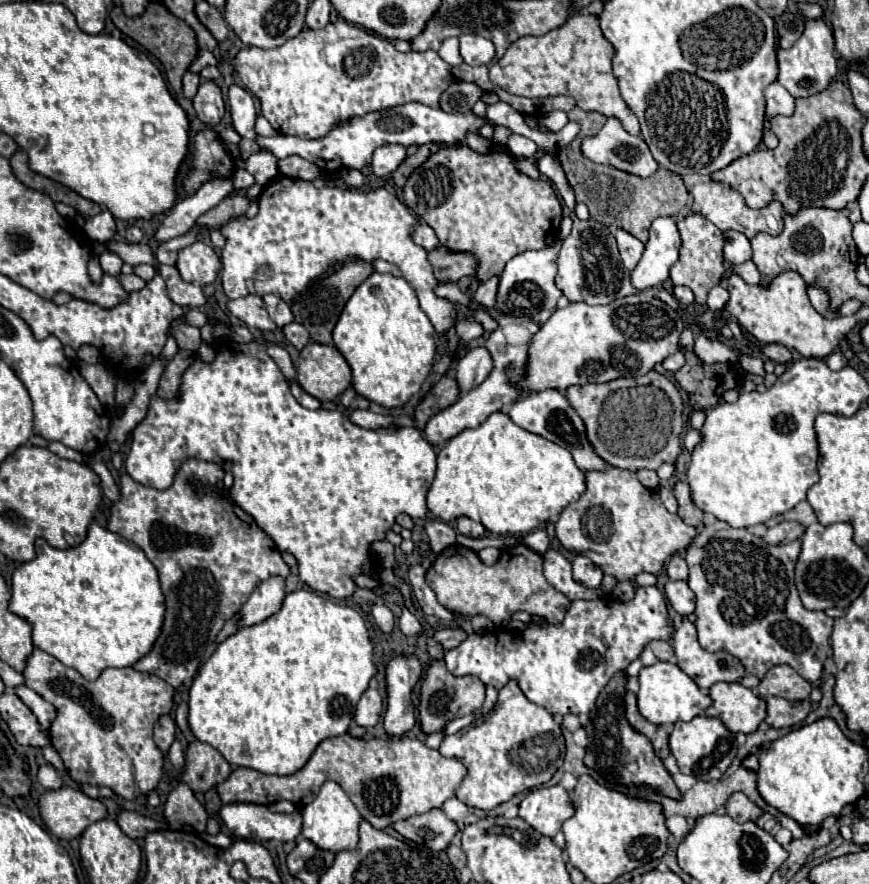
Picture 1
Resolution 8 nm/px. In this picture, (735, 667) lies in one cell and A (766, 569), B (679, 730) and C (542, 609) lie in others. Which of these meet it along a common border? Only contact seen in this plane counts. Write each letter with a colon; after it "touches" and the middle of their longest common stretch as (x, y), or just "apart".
A: touches (718, 650)
B: apart
C: apart

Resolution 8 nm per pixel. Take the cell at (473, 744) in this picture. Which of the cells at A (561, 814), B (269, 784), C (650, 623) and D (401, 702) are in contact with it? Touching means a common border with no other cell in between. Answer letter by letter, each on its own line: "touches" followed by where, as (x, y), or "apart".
A: touches (533, 788)
B: touches (460, 762)
C: touches (526, 696)
D: apart

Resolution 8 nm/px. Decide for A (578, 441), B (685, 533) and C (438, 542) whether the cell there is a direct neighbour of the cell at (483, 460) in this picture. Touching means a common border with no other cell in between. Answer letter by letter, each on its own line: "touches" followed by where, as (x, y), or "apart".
A: touches (548, 440)
B: touches (576, 499)
C: touches (441, 520)

